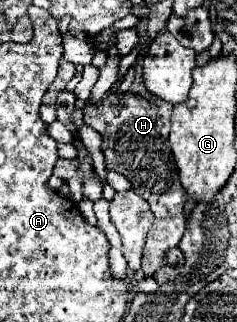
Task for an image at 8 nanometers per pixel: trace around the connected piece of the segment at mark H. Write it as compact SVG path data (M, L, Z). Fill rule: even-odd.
M114 88L106 94L100 106L94 106L90 100L86 100L86 108L84 108L84 122L92 126L96 132L100 132L104 138L102 152L106 158L106 168L124 174L132 182L134 192L150 202L150 208L156 216L154 226L148 232L148 240L142 250L144 252L142 270L146 278L152 278L166 264L166 252L178 246L186 230L186 218L182 206L188 196L180 186L178 172L168 146L170 114L172 114L172 104L164 100L148 102L138 94L126 94L122 98Z

